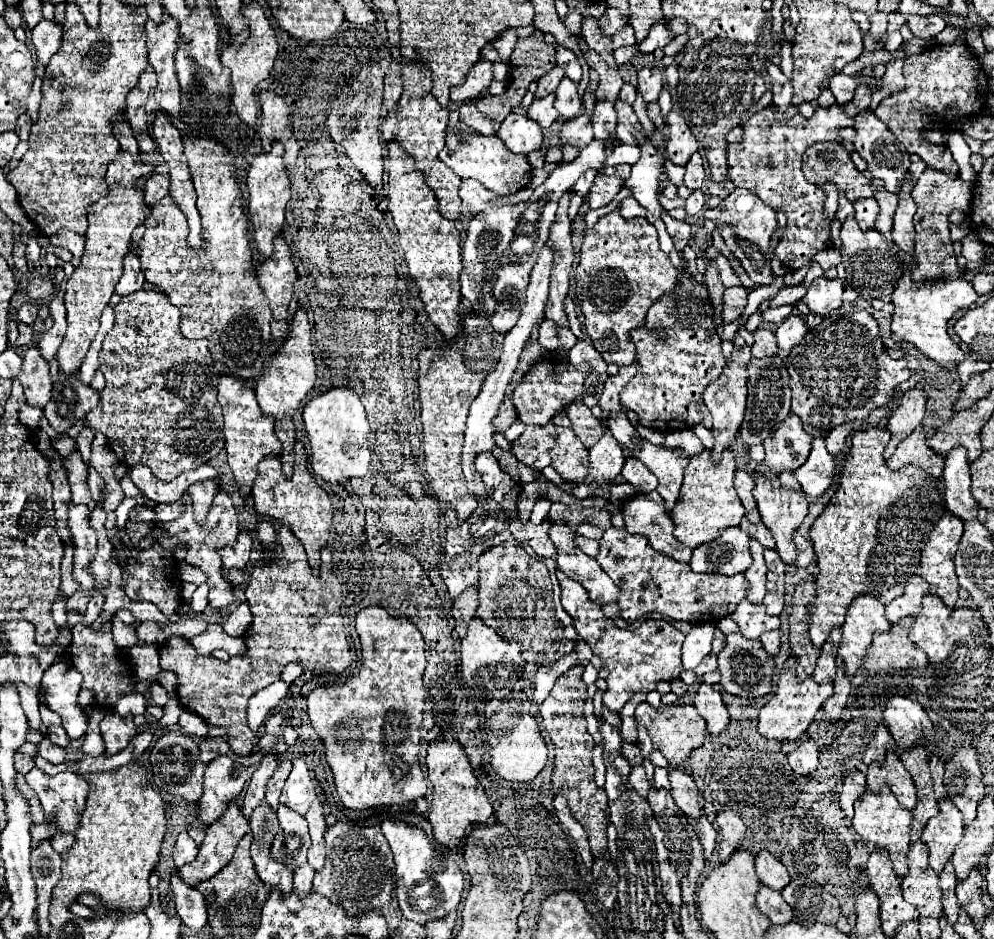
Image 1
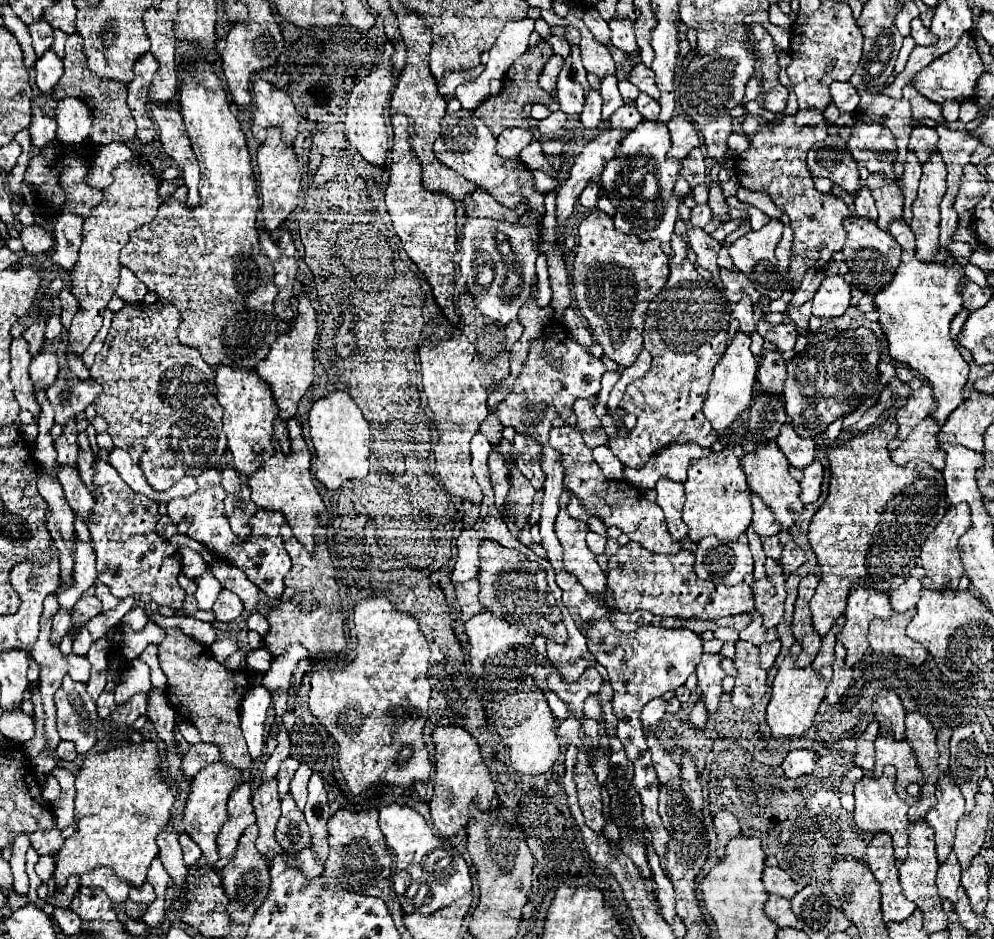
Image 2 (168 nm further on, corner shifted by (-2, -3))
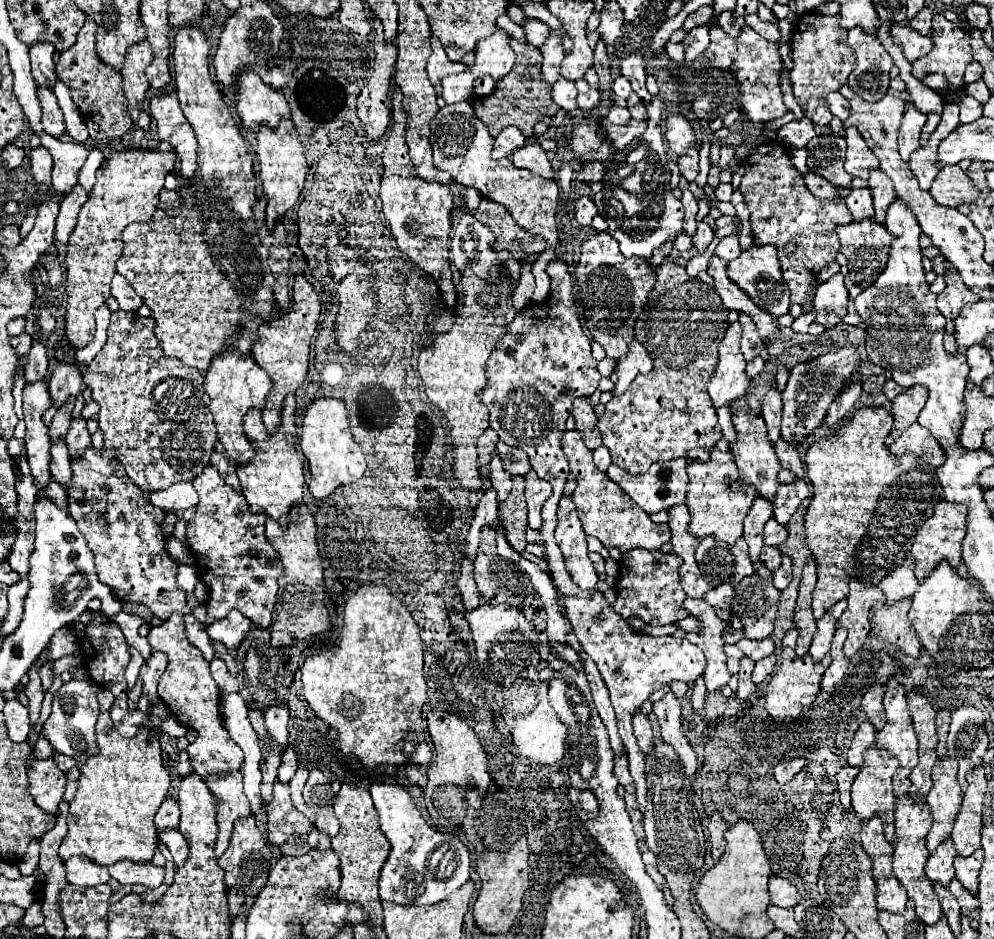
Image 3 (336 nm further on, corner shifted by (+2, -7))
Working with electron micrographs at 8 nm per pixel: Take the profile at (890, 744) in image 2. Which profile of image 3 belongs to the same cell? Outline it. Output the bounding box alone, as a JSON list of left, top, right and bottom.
[876,676,918,798]

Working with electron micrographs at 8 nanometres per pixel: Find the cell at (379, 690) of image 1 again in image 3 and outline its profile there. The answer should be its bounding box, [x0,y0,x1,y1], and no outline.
[302,584,426,768]

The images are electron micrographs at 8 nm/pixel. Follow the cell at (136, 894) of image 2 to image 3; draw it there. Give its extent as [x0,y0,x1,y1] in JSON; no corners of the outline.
[108,860,164,888]

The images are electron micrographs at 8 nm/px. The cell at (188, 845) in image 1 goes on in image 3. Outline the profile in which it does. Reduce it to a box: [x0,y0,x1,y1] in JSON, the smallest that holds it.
[158,830,190,866]

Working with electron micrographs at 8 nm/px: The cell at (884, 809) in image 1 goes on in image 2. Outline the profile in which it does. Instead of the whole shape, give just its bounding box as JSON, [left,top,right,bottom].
[854,766,908,862]

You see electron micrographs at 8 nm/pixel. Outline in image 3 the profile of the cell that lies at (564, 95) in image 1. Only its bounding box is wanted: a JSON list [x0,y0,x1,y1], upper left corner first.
[552,78,576,112]

